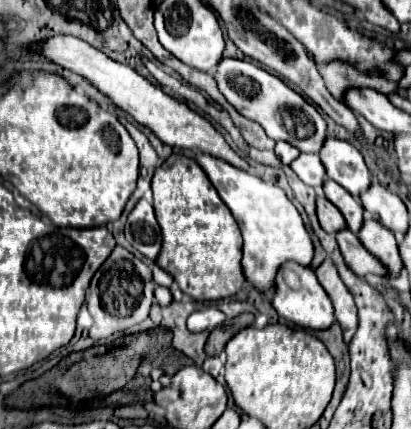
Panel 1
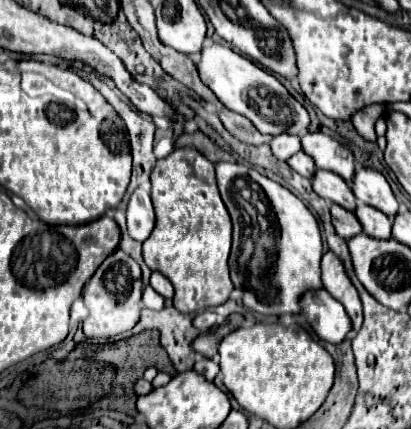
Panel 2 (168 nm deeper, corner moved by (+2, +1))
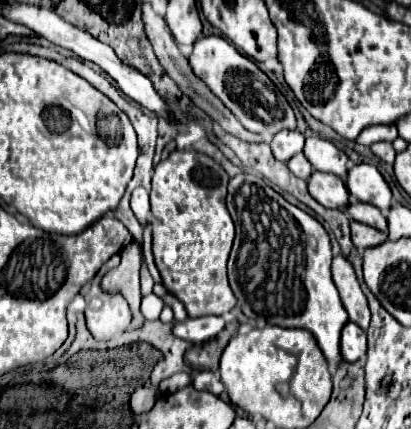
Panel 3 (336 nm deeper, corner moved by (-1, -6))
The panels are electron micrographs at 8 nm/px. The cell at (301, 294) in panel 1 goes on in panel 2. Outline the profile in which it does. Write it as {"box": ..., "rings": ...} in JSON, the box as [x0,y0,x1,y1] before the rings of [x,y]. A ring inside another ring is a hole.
{"box":[302,291,352,345],"rings":[[[328,291],[306,293],[302,299],[304,319],[314,327],[322,341],[338,345],[352,329],[352,321],[344,307],[330,297]]]}

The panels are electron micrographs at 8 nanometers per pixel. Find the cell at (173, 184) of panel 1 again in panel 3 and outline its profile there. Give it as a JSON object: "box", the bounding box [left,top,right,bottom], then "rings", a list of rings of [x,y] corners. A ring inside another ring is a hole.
{"box":[151,150,235,318],"rings":[[[175,150],[169,154],[169,158],[165,162],[161,162],[157,168],[155,168],[155,174],[153,174],[153,186],[151,186],[151,212],[153,212],[153,256],[155,256],[155,266],[163,278],[163,284],[185,304],[185,310],[187,310],[187,316],[189,318],[199,318],[199,316],[219,316],[223,312],[229,312],[233,306],[235,306],[235,296],[229,288],[229,282],[227,282],[227,258],[229,258],[229,252],[231,252],[231,244],[233,244],[233,236],[235,236],[235,226],[233,226],[233,220],[227,212],[227,206],[225,206],[225,196],[227,196],[227,182],[229,182],[229,176],[227,172],[209,156],[201,154],[201,152],[195,152],[195,150]]]}

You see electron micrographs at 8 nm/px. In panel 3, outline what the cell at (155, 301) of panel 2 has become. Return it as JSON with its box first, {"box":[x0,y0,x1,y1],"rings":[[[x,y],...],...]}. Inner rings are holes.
{"box":[140,294,163,320],"rings":[[[149,294],[149,296],[142,298],[140,310],[147,320],[157,320],[159,319],[161,310],[163,310],[163,302],[155,294]]]}

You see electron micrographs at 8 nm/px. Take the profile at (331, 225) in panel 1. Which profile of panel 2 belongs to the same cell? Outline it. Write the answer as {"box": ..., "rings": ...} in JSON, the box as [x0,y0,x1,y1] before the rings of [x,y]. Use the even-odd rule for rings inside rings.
{"box":[332,205,362,241],"rings":[[[332,205],[332,223],[334,223],[336,233],[340,233],[340,237],[346,241],[362,233],[362,225],[356,219],[356,215],[352,211],[346,211],[340,205]]]}

